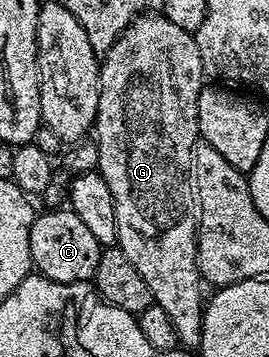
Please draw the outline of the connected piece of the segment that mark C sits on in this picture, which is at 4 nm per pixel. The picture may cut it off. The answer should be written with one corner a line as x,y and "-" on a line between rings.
69,207
54,209
51,213
39,212
30,228
30,260
33,268
41,276
52,279
56,283
93,282
94,272
102,258
102,250
103,246
98,244
96,235
92,235
92,231
88,231
88,227
80,220
80,215
76,215

